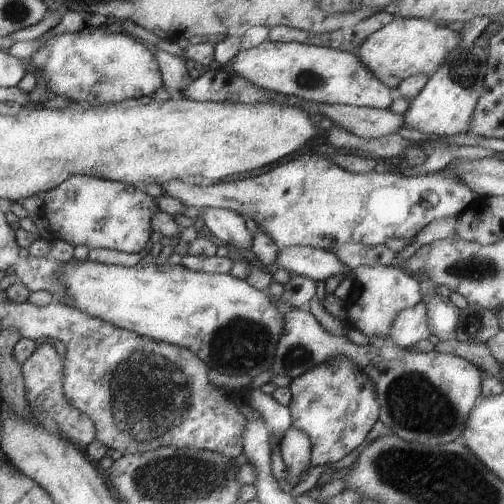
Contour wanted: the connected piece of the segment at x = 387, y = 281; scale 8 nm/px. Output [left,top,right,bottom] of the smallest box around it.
[345,265,423,340]

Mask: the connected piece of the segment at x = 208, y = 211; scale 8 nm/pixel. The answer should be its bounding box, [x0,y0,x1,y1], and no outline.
[200,207,254,252]

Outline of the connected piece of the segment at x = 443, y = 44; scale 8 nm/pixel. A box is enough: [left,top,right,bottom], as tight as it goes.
[356,18,462,93]

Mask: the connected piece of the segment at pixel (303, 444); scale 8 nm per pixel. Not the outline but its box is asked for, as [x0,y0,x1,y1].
[280,424,312,486]

